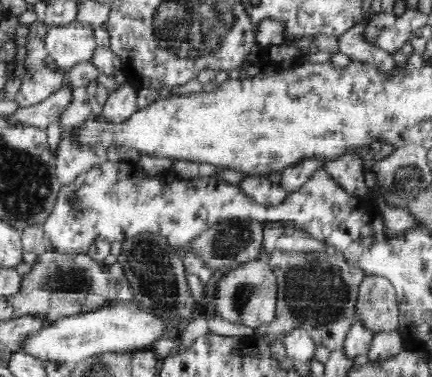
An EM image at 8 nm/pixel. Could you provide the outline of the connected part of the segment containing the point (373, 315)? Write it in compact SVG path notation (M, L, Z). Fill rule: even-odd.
M364 275L359 284L356 316L377 334L379 331L393 331L398 325L398 302L391 282L383 276Z

